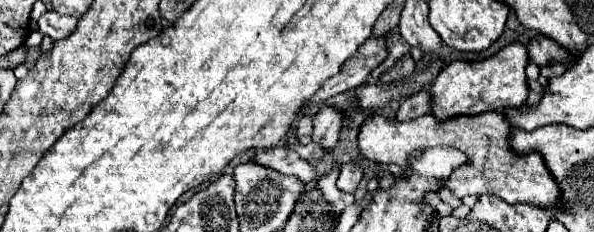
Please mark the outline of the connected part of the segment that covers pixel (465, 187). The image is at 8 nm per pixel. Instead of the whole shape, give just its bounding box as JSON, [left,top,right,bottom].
[359,111,561,209]

